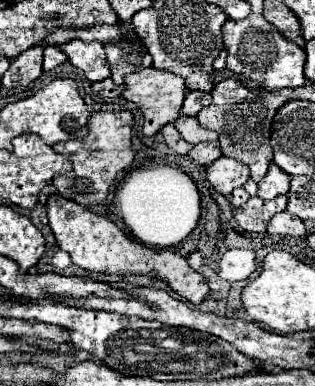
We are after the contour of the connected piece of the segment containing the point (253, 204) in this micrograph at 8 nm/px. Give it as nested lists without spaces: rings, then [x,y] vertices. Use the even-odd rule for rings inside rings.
[[[279,195],[273,201],[263,201],[259,197],[249,197],[249,201],[235,209],[235,219],[245,233],[265,233],[269,219],[287,207],[287,197]]]

